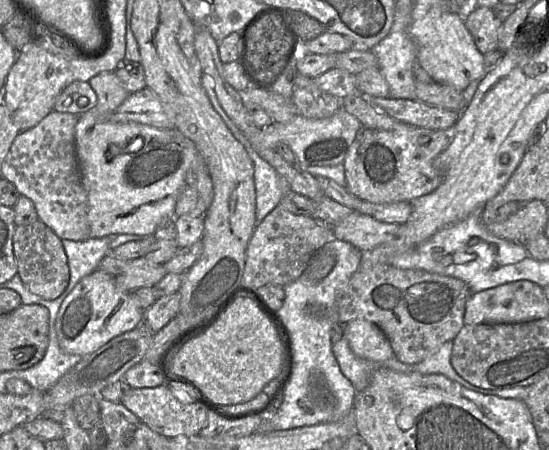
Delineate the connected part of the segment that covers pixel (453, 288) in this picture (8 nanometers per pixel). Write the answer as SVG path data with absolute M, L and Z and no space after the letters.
M387 264L375 265L373 268L359 267L342 292L338 303L338 315L342 326L357 319L374 323L390 341L394 356L404 364L414 366L458 335L465 325L465 307L471 294L472 291L464 281L450 276L424 270L397 269Z

